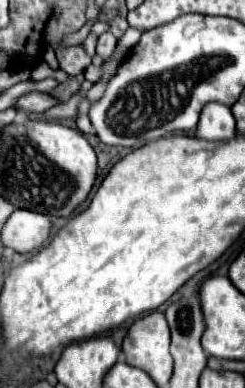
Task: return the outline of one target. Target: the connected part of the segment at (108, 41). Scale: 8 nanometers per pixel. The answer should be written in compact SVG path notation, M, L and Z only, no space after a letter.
M108 31L108 33L102 33L100 37L98 37L98 47L96 47L96 53L100 53L104 59L106 57L110 57L112 53L114 53L114 49L116 49L116 37Z

